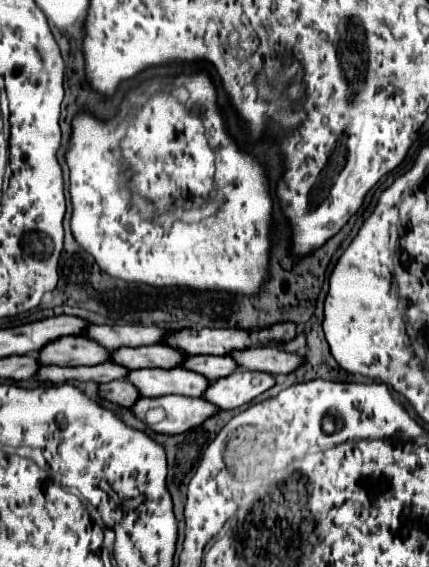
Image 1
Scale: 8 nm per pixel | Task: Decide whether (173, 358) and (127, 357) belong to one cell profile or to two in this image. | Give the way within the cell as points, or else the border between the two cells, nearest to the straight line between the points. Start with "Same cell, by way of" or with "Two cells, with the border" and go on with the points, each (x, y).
Same cell, by way of (150, 353)

